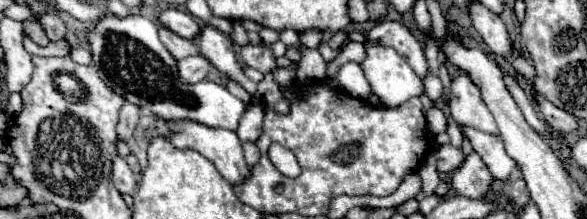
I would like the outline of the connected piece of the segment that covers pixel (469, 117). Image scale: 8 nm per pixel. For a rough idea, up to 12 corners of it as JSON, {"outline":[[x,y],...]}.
{"outline":[[452,80],[450,114],[460,126],[498,134],[480,88]]}

